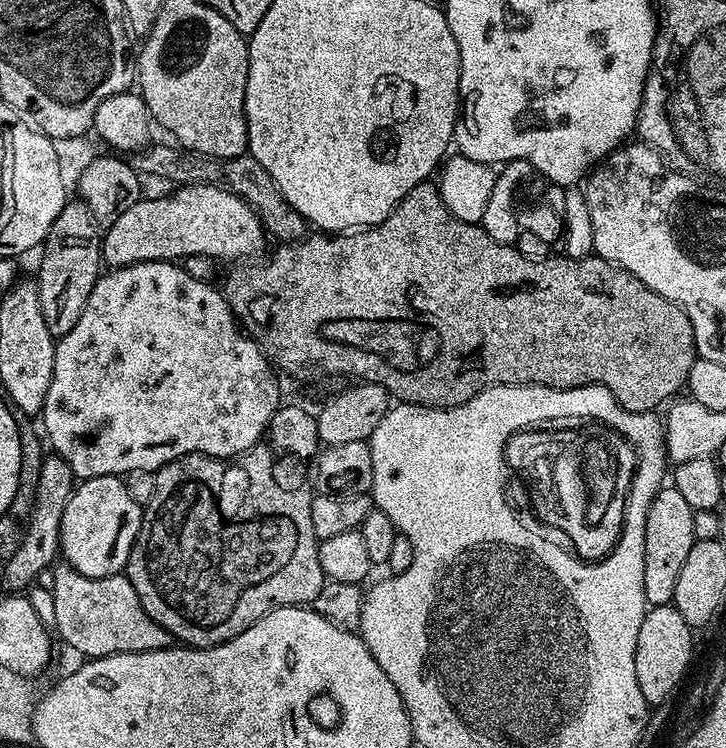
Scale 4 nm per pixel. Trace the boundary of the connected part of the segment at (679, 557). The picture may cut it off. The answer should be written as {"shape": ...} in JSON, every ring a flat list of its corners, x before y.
{"shape":[[665,486,650,502,650,514,646,514,646,570,644,571,644,593,649,605,671,604,674,598,674,582,690,554,690,546,696,543,693,508,674,486]]}

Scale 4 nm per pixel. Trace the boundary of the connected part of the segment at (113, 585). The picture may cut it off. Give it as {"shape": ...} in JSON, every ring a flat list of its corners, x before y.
{"shape":[[60,562,51,569,51,576,55,635,60,635,84,658,149,652,167,648,173,643,174,637,146,614,127,575,90,578,78,574,78,570,74,570,67,562]]}

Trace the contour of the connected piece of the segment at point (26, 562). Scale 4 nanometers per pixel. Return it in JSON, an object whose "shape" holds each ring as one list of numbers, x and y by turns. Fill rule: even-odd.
{"shape":[[55,454,43,457,38,474,38,486,32,513,28,516,28,527,24,530,24,537,13,556,7,557,4,564,4,589,8,594,20,594,31,589,37,583,40,575,47,573,53,567,60,552,60,527,62,514,72,495,74,477,70,466,64,459],[53,559,53,560,52,560],[36,580,36,581,35,581]]}

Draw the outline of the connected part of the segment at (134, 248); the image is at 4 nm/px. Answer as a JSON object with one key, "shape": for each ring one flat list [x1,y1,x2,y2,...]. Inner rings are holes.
{"shape":[[192,183,177,187,169,196,156,196,153,200,141,198,136,201,134,206,127,208,122,214,118,214,118,218,113,224,107,225,106,231,102,236,102,260,109,269,124,268,127,264,138,264,141,260,166,260,169,262,179,261,179,256,213,256,216,260,236,260,239,256,256,256,264,248,264,238,266,239,266,231,264,225,260,223,259,217,256,216,255,210,249,206,246,201,233,192,229,192,227,188,217,184,200,184]]}

